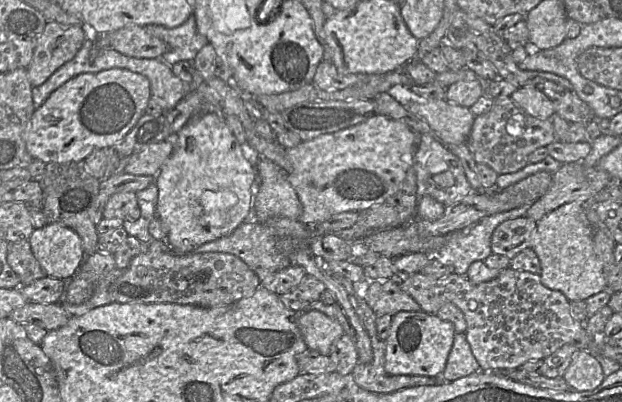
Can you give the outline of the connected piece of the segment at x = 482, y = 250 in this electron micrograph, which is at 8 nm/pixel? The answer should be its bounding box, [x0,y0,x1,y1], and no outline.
[430,207,528,275]

